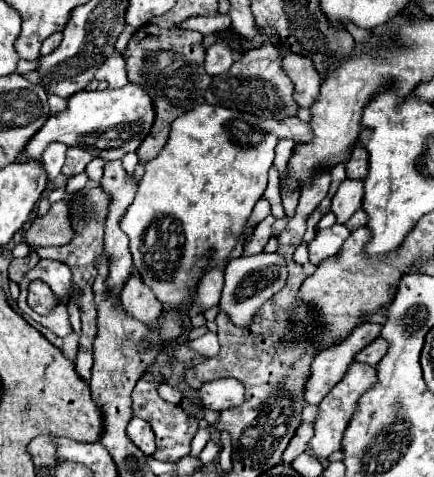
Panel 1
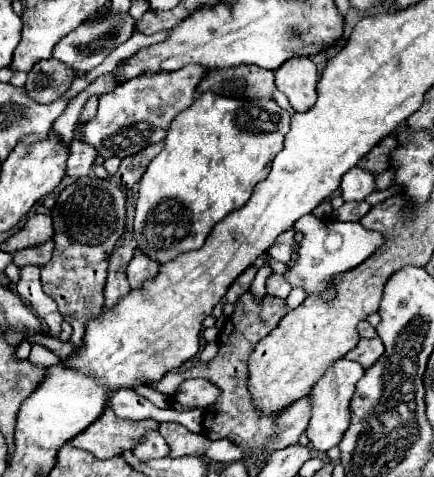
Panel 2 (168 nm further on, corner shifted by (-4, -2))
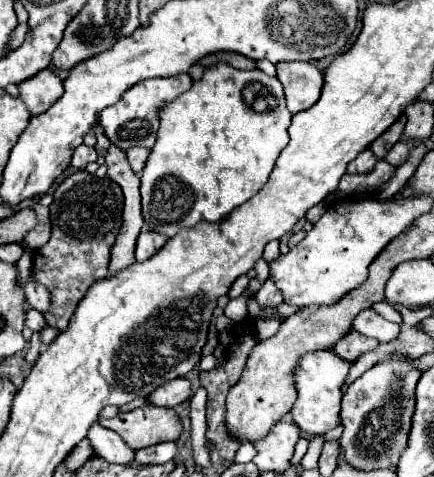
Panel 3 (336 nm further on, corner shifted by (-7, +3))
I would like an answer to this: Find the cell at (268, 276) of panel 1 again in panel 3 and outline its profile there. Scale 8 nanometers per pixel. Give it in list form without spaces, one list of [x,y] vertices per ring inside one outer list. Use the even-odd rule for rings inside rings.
[[[270,279],[260,287],[258,297],[260,297],[264,303],[272,305],[272,307],[276,307],[276,305],[280,305],[280,303],[282,303],[282,295],[280,295],[280,291],[276,289],[274,281],[270,281]]]

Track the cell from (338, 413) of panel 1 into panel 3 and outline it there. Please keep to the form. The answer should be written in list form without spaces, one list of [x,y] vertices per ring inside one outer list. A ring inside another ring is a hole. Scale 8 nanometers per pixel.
[[[312,351],[300,357],[300,363],[294,369],[296,383],[296,403],[290,409],[292,421],[300,427],[300,431],[308,437],[326,433],[338,423],[340,401],[342,401],[342,383],[350,371],[350,363],[340,359],[334,351]]]

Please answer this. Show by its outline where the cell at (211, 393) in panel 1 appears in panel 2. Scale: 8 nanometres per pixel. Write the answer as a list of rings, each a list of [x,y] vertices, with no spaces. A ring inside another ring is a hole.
[[[185,380],[175,394],[175,402],[185,408],[209,408],[217,402],[217,396],[221,396],[221,390],[213,382]]]

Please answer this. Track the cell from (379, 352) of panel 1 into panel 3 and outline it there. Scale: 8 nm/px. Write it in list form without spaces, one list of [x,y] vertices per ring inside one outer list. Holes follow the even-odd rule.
[[[348,331],[348,335],[344,335],[344,339],[340,339],[334,345],[334,353],[340,355],[344,361],[356,361],[362,353],[372,351],[378,345],[376,339],[364,337],[358,331]]]

